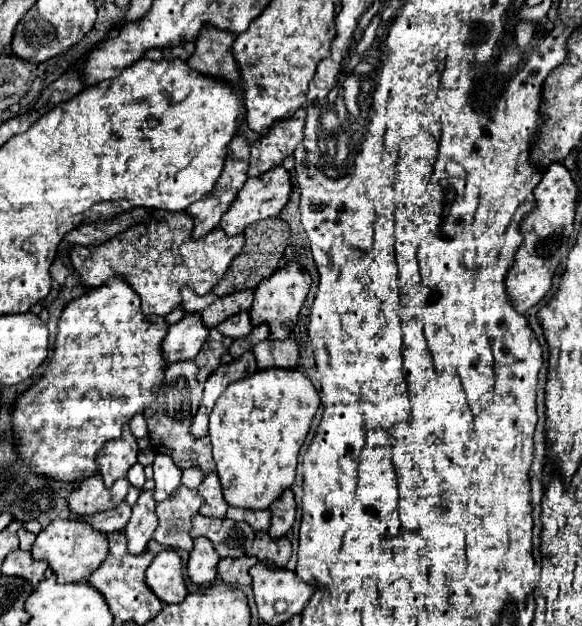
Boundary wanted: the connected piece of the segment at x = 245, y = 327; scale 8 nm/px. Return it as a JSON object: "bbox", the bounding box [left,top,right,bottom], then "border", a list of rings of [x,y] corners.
{"bbox":[217,312,251,338],"border":[[[239,312],[231,318],[227,318],[225,322],[221,322],[217,326],[217,330],[223,334],[223,336],[229,336],[229,338],[243,338],[243,336],[249,336],[251,332],[251,320],[249,320],[249,314],[247,312]]]}

